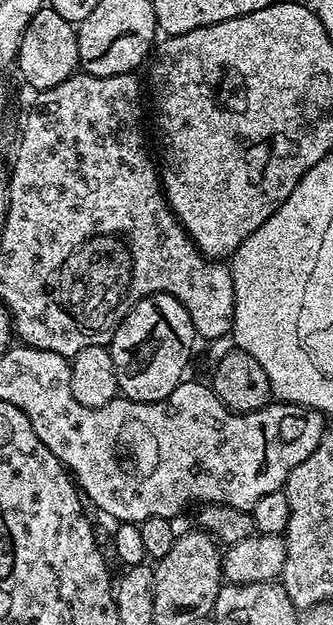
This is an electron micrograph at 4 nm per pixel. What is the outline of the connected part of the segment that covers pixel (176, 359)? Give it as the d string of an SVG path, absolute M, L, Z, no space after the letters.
M151 293L149 297L133 304L132 310L122 319L122 323L114 331L110 342L110 352L114 359L114 371L116 372L116 388L129 401L161 401L169 397L181 381L185 380L188 369L188 360L192 357L192 341L194 342L194 330L192 320L169 293Z

